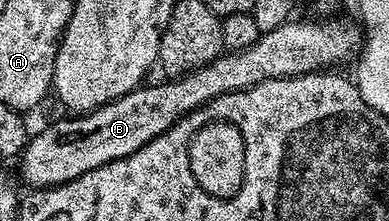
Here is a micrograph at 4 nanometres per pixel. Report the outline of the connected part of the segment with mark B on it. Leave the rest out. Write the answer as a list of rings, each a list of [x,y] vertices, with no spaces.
[[[318,17],[315,23],[310,19],[287,21],[271,31],[261,32],[258,40],[239,51],[226,51],[208,65],[191,71],[189,75],[167,78],[167,83],[154,83],[137,87],[127,95],[121,95],[111,103],[100,105],[95,111],[75,114],[70,119],[58,119],[47,125],[43,131],[29,136],[22,149],[21,182],[27,183],[27,188],[41,189],[43,187],[59,187],[62,183],[72,181],[92,169],[100,169],[100,165],[108,165],[112,161],[120,161],[132,153],[136,153],[144,145],[148,145],[156,137],[160,137],[174,123],[180,122],[188,115],[193,115],[199,107],[205,107],[216,97],[228,95],[232,91],[243,91],[265,79],[291,79],[294,75],[313,75],[334,69],[337,63],[346,63],[355,58],[362,50],[364,31],[353,18]]]

